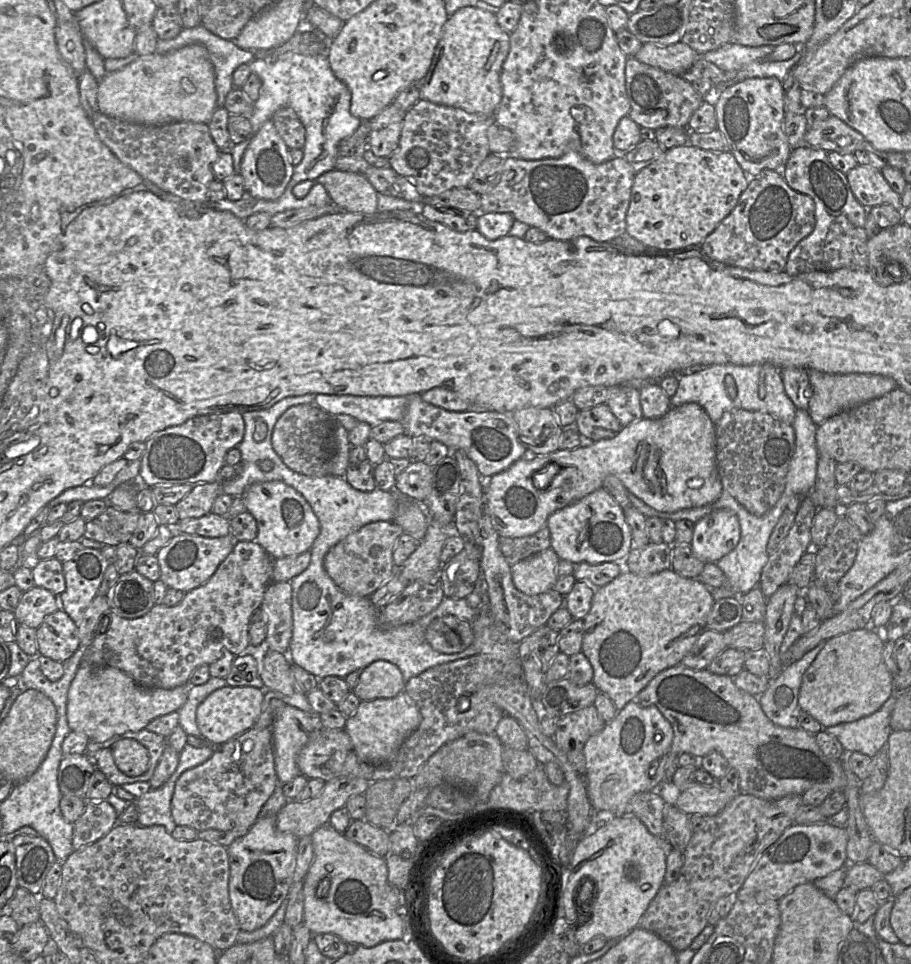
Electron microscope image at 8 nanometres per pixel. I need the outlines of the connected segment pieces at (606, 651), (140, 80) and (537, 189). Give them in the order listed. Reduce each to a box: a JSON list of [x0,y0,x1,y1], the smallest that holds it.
[[581,568,715,711],[98,44,217,126],[480,149,636,243]]

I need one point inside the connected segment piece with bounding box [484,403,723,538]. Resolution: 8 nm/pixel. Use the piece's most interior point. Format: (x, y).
(669, 463)

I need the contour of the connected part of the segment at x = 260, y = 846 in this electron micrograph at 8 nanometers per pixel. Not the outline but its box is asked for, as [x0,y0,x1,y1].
[227,816,298,932]

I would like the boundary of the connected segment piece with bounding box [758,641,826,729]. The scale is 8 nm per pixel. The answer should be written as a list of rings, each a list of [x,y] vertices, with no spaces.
[[[821,641],[800,660],[785,665],[775,679],[769,680],[767,690],[758,696],[763,712],[774,724],[784,728],[800,728],[798,718],[801,708],[798,704],[798,695],[802,677],[825,642]]]

